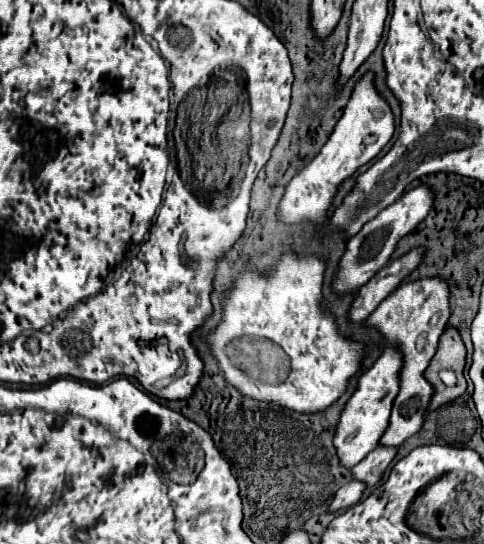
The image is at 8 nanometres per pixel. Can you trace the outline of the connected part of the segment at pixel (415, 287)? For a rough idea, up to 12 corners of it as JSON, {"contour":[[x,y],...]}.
{"contour":[[443,279],[383,299],[363,327],[403,353],[399,395],[379,445],[399,447],[423,425],[423,377],[449,319]]}

